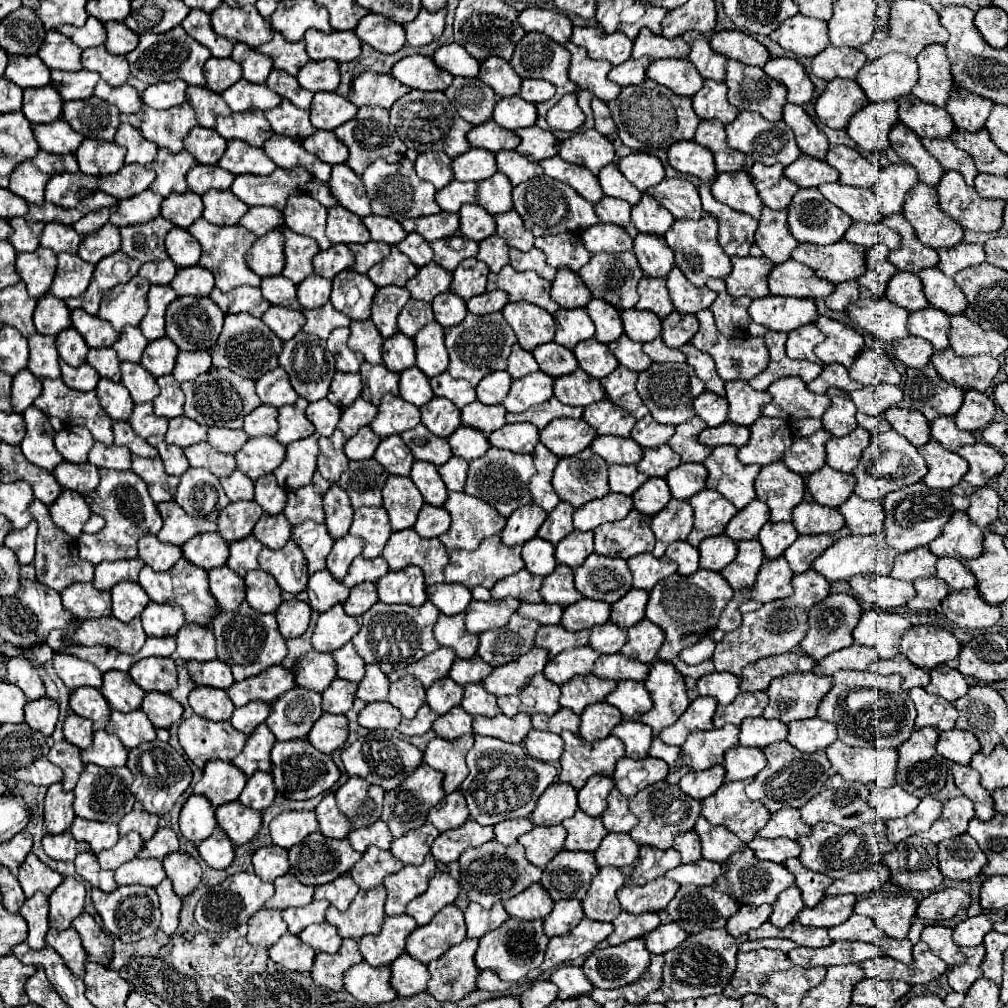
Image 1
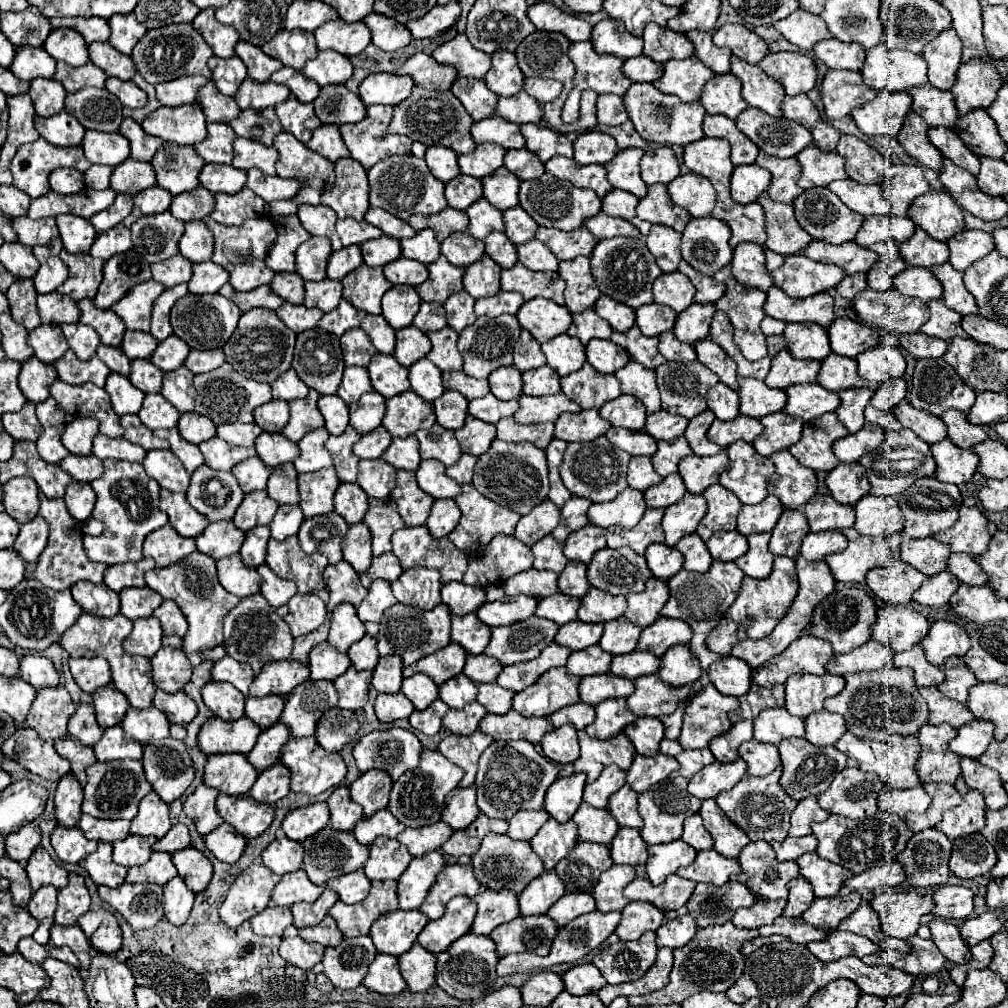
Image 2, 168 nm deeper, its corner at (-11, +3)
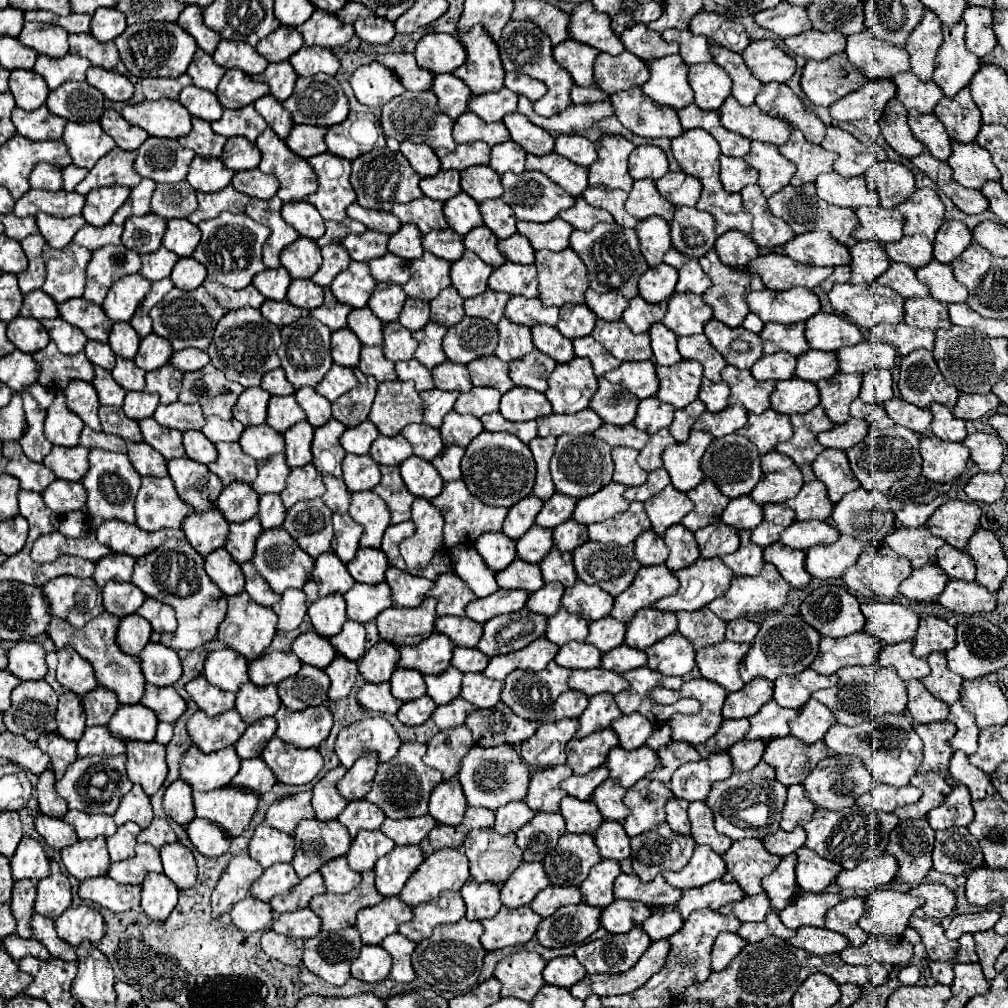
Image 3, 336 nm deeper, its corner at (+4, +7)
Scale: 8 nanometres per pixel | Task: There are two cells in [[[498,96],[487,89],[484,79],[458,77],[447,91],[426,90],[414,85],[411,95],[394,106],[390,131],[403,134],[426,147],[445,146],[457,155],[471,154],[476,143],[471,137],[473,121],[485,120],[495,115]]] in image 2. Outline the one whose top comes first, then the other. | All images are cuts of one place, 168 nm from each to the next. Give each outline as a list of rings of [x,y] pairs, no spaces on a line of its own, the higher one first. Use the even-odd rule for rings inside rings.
[[[458,77],[450,90],[475,122],[495,115],[498,96],[487,89],[484,79]]]
[[[414,85],[411,95],[394,106],[390,131],[408,136],[411,140],[421,142],[426,147],[445,146],[457,155],[465,155],[471,154],[476,148],[476,143],[470,133],[473,121],[450,89],[447,91],[426,90]]]

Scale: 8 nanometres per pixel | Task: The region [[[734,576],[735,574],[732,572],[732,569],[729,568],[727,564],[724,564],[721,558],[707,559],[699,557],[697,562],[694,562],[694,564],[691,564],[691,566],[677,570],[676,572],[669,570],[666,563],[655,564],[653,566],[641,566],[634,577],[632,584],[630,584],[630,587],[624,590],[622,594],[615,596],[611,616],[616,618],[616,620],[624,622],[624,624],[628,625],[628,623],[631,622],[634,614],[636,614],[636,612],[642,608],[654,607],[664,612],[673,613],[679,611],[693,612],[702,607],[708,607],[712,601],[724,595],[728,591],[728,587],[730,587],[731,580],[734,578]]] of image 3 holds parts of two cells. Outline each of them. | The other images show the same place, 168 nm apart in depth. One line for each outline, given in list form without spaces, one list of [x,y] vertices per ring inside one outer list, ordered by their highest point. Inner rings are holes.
[[[702,558],[687,568],[673,572],[679,581],[678,591],[653,604],[664,612],[693,612],[708,607],[728,591],[735,574],[721,558]]]
[[[665,564],[641,566],[630,587],[615,596],[611,616],[627,624],[642,608],[653,607],[657,600],[678,591],[679,581]]]

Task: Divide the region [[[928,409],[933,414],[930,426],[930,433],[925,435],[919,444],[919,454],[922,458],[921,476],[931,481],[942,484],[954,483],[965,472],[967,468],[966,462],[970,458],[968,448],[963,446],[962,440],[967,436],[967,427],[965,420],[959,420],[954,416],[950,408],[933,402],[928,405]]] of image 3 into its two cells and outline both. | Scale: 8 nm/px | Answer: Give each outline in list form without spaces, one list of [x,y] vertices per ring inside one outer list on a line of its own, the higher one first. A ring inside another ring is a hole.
[[[933,402],[928,405],[928,409],[933,414],[930,426],[930,434],[933,434],[941,440],[947,442],[961,442],[967,436],[967,427],[965,420],[959,420],[954,416],[950,408]]]
[[[930,433],[921,440],[919,454],[923,460],[921,476],[941,485],[957,481],[970,458],[968,448],[961,442],[947,442]]]

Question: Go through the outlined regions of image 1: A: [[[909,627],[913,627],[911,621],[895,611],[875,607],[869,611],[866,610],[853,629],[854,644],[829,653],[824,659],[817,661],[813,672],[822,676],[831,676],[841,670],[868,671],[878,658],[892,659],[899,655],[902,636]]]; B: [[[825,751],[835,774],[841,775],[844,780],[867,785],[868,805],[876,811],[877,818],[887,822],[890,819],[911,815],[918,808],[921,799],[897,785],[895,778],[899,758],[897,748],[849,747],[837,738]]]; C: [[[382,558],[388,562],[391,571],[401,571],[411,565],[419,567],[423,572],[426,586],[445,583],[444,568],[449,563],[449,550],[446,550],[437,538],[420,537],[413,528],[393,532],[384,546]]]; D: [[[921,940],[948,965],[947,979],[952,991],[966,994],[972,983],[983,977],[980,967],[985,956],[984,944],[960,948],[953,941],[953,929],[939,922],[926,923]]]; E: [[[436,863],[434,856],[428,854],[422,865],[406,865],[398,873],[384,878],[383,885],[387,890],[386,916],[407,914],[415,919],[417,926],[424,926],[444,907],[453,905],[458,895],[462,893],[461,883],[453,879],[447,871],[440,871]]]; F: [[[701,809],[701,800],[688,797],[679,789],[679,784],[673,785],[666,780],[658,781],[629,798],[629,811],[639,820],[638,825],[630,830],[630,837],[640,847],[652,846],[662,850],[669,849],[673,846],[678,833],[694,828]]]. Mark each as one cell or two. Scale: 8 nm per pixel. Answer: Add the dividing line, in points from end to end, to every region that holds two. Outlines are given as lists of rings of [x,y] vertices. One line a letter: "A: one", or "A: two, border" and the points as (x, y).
A: two, border (854, 642), (870, 646), (879, 657)
B: two, border (867, 785), (869, 783), (877, 783), (881, 787), (896, 785)
C: one
D: two, border (961, 948), (965, 961), (962, 964), (949, 968)
E: two, border (438, 869), (429, 879), (426, 889), (405, 907), (405, 913)
F: one

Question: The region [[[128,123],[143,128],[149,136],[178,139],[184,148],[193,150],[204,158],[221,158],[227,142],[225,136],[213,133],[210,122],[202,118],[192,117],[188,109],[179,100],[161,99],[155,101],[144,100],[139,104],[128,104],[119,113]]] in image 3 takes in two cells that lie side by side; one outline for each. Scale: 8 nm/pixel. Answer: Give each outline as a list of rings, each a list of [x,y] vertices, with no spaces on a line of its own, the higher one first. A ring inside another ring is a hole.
[[[144,100],[124,106],[119,114],[128,123],[146,130],[149,136],[177,139],[192,128],[193,117],[179,100]]]
[[[193,117],[191,121],[191,132],[181,138],[178,142],[184,148],[193,150],[198,156],[204,158],[221,158],[222,151],[227,142],[225,136],[213,133],[210,122],[202,118]]]

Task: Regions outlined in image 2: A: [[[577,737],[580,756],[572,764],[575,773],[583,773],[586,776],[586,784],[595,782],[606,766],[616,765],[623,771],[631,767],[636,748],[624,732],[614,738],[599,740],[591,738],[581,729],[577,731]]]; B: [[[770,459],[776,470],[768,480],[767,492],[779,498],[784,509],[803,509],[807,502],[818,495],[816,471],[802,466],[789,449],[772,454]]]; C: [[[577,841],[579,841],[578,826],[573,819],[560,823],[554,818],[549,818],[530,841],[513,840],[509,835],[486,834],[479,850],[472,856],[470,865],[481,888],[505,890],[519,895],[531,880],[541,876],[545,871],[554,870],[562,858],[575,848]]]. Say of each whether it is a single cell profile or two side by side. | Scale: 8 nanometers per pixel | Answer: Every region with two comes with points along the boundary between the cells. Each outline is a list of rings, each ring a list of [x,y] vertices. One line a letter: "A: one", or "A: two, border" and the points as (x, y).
A: one
B: one
C: two, border (530, 841), (532, 849), (541, 858), (546, 870)

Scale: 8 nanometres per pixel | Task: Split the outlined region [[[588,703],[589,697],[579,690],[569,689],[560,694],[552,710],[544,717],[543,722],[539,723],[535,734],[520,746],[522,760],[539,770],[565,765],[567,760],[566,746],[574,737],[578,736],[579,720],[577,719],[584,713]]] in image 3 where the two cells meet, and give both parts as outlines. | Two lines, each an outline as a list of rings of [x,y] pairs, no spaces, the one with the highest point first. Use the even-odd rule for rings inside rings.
[[[565,690],[558,696],[556,703],[543,722],[553,722],[563,718],[576,718],[584,713],[588,707],[589,697],[579,690]]]
[[[576,718],[541,722],[535,734],[520,746],[520,756],[526,764],[539,770],[565,765],[566,746],[578,736],[578,730]]]

